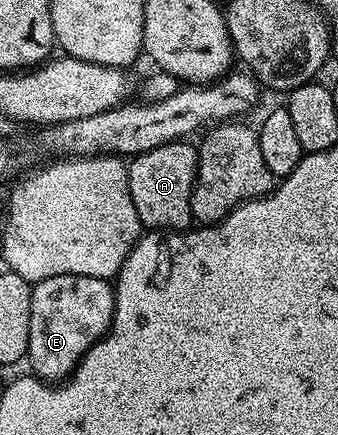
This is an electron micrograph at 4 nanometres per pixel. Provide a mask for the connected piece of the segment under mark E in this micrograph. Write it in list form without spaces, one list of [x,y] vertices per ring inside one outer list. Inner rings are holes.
[[[58,274],[32,285],[30,298],[30,346],[26,357],[31,371],[45,382],[60,382],[72,375],[83,356],[104,339],[112,324],[116,289],[102,278],[86,278],[78,274]]]

